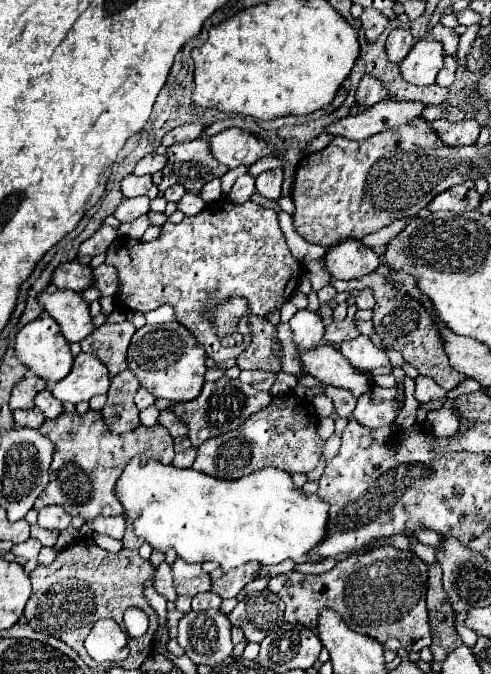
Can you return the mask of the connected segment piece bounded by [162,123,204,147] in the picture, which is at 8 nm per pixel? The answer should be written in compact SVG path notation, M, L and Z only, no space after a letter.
M196 123L196 125L180 125L172 131L168 131L164 137L162 137L162 145L164 147L172 147L174 143L184 143L184 141L190 141L190 139L196 139L202 135L202 129L204 125L202 123Z

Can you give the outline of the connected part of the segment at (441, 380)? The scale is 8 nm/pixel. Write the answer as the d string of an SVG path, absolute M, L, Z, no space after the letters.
M374 271L370 275L366 275L364 279L353 279L350 281L338 281L334 279L332 285L336 287L338 293L352 290L362 290L365 288L372 291L374 299L376 299L376 307L374 311L374 329L380 335L382 343L396 351L402 353L404 361L414 365L418 369L420 375L432 377L438 385L442 385L446 391L454 389L464 375L460 375L454 367L450 367L450 361L446 357L444 351L444 343L442 343L442 335L440 335L440 325L434 321L434 317L430 317L430 311L414 297L402 293L400 289L396 291L394 283L390 283L390 279L384 275L384 271Z

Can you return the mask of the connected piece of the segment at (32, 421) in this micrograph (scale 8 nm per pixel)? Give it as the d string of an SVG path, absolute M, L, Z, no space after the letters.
M36 407L34 409L28 409L28 411L22 411L22 409L16 409L14 411L16 427L32 427L32 429L38 429L44 423L44 419L46 417Z

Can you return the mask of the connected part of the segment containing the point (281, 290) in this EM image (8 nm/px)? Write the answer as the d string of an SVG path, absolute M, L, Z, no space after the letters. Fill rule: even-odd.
M218 199L206 209L194 217L186 217L182 223L164 223L162 233L158 239L152 239L148 243L140 243L134 239L124 239L110 247L106 251L106 265L116 267L118 271L118 293L120 307L128 307L130 311L152 311L158 309L164 303L170 303L176 309L178 323L182 323L186 329L190 329L198 337L198 343L206 349L206 355L216 361L226 361L238 355L238 351L244 351L250 344L250 331L248 331L248 315L264 317L272 309L280 309L296 291L298 279L302 275L302 263L296 261L286 245L284 233L278 225L276 213L272 209L264 209L250 203L230 203L228 199ZM230 297L244 297L248 307L246 315L240 317L238 331L242 331L244 341L238 347L222 347L216 327L212 325L212 315L220 303L224 303Z

